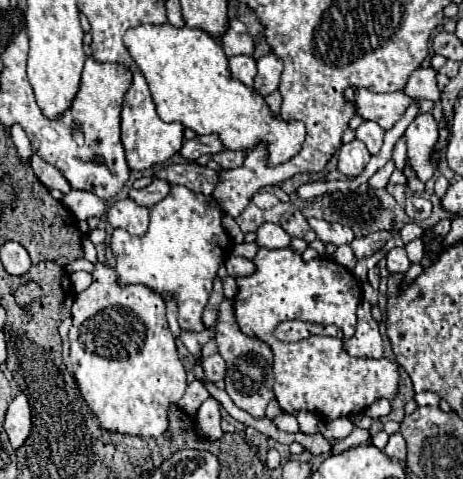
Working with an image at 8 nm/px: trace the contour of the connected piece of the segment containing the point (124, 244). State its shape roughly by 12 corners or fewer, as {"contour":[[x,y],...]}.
{"contour":[[173,183],[149,229],[113,231],[119,285],[177,301],[201,315],[229,253],[225,211]]}

